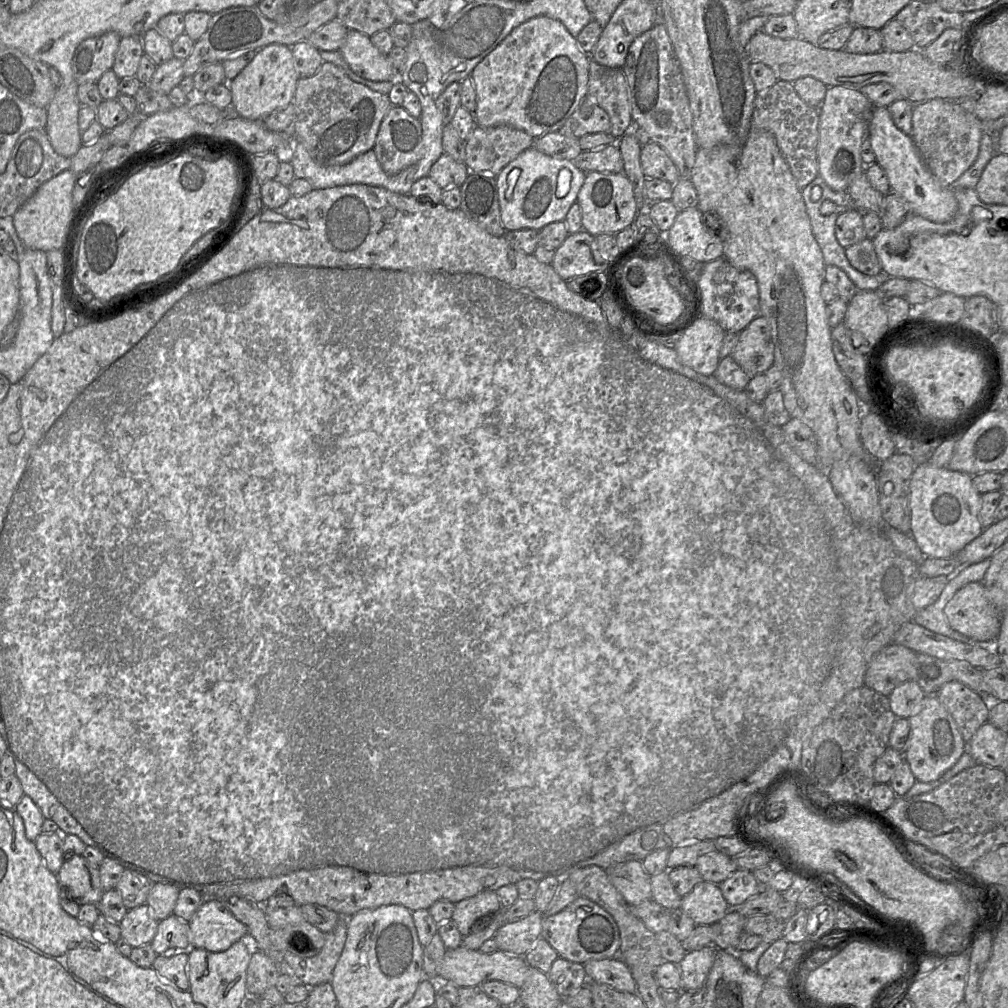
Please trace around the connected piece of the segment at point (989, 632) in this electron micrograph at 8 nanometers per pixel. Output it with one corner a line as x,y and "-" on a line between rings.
970,582
960,588
944,607
949,625
975,641
996,641
1002,612
987,598
982,582

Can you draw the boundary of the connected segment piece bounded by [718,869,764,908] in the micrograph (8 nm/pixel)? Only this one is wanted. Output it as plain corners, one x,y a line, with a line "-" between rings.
737,869
718,886
724,899
732,908
740,906
749,898
757,895
764,885
757,881
751,871

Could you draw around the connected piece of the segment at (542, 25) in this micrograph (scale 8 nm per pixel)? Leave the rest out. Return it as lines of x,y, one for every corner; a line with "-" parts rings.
538,16
522,23
513,29
512,32
492,52
482,59
475,66
470,75
476,92
476,109
473,113
476,125
484,128
506,125
524,131
534,139
547,133
559,131
567,119
588,96
589,60
590,55
580,49
576,38
569,33
560,21
546,16

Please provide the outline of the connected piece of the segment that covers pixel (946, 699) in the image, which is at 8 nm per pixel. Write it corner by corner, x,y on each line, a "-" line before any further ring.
950,681
935,695
954,719
966,743
988,722
990,703
968,686
958,681

